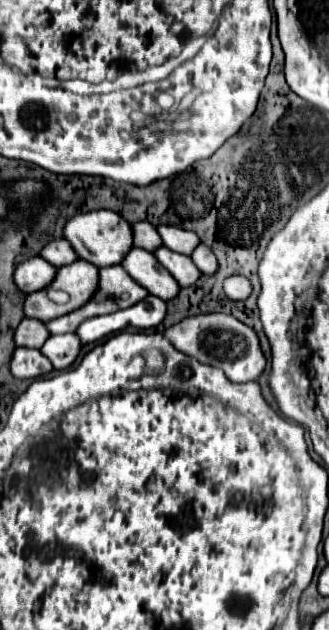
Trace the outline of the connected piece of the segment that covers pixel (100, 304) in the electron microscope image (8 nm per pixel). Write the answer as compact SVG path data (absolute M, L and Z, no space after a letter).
M120 265L104 267L104 269L100 269L100 287L98 287L96 295L78 311L56 317L50 323L46 323L46 327L50 329L52 335L70 333L70 331L78 329L78 323L84 323L90 317L126 309L126 307L142 301L146 295L148 295L146 289L138 287L138 283L134 283L134 279L130 279L130 275L126 275L126 271L122 271Z

